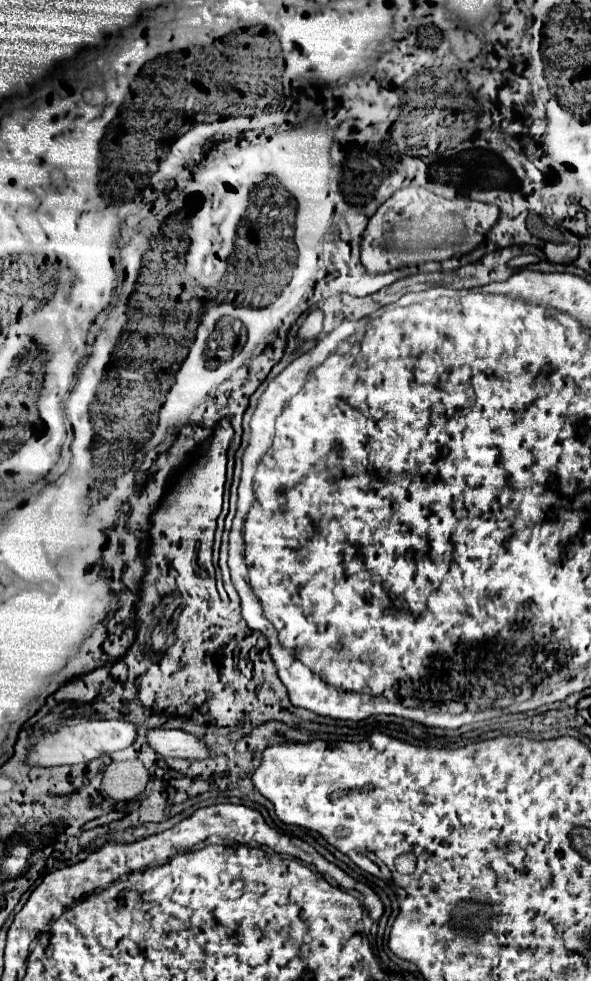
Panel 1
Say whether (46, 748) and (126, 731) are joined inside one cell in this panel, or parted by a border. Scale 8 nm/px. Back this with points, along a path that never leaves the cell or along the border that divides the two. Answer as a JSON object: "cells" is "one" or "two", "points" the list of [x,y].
{"cells":"one","points":[[125,737]]}

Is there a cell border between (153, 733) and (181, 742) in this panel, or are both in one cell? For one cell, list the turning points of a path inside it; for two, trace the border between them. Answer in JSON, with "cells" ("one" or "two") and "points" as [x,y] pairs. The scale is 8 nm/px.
{"cells":"one","points":[[167,742]]}

